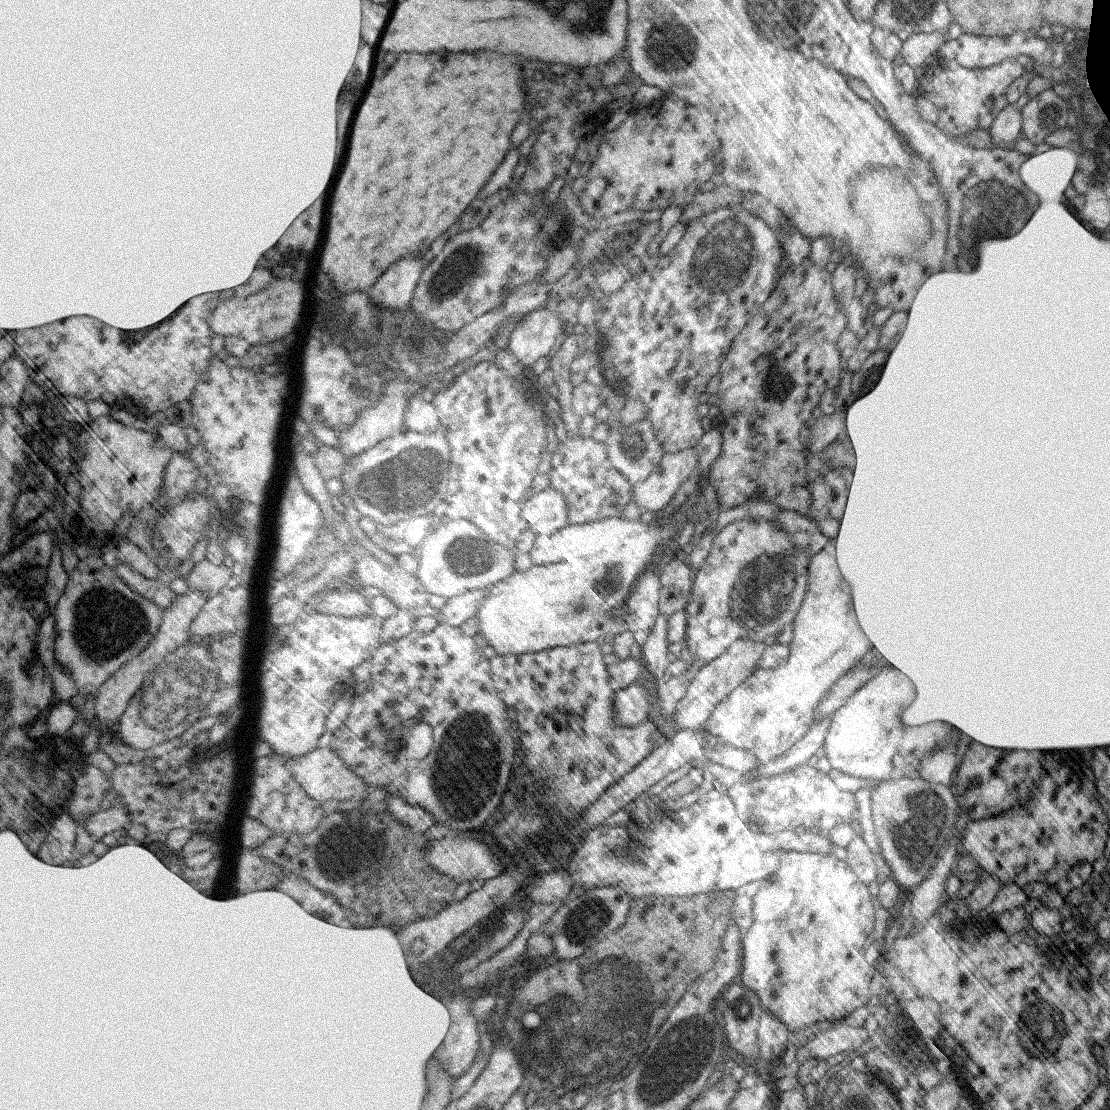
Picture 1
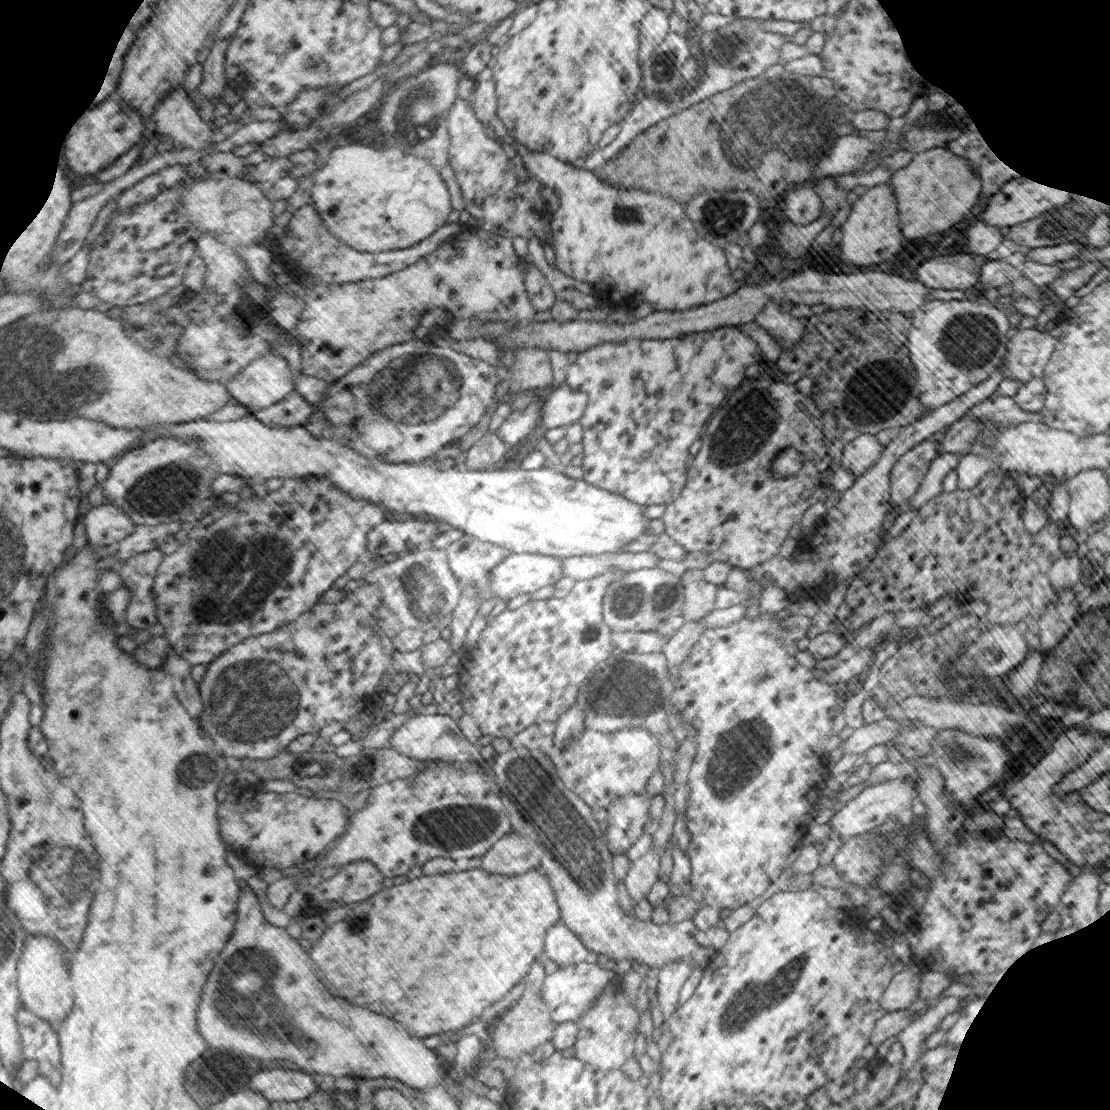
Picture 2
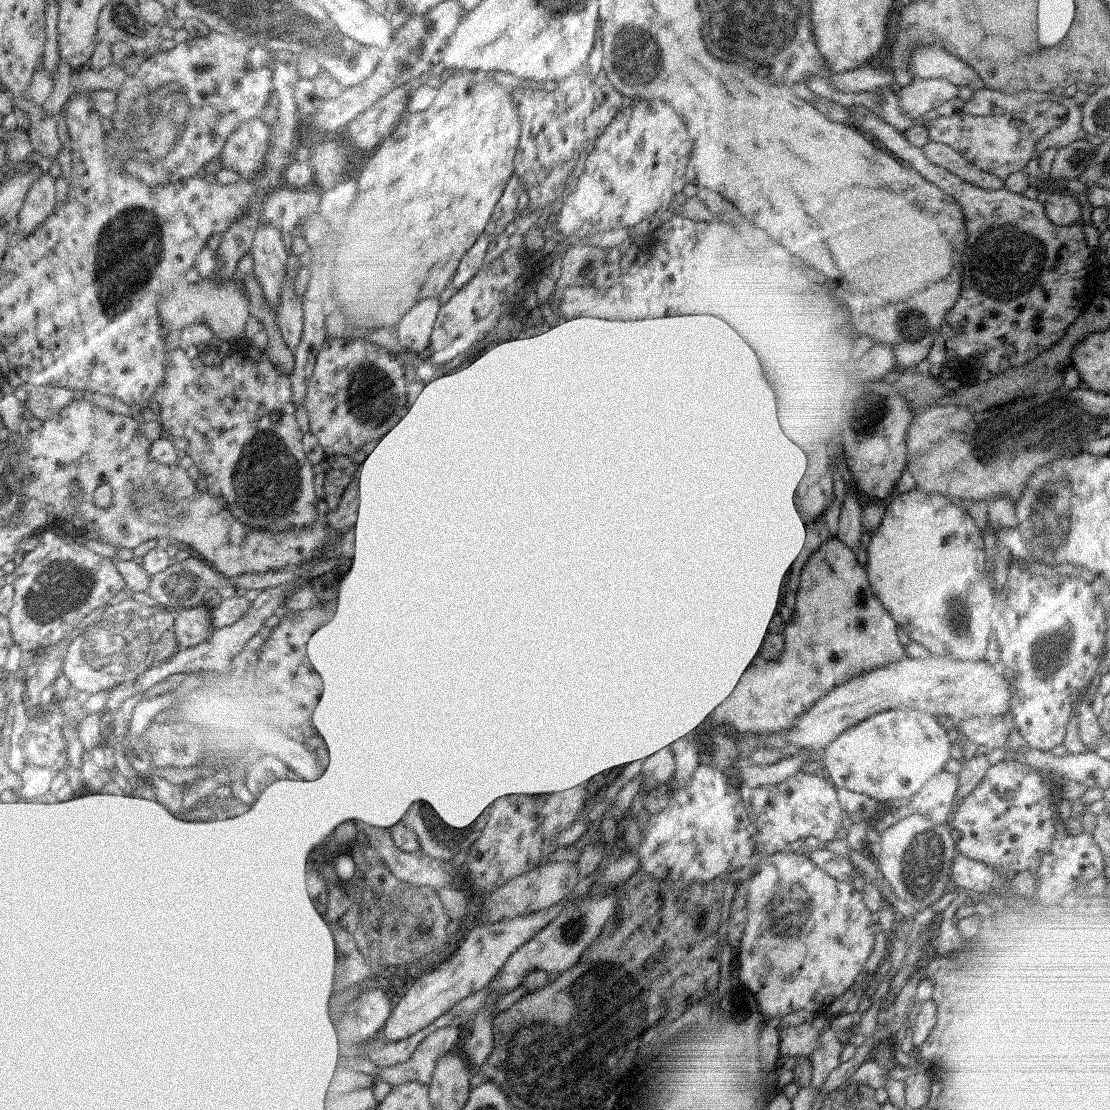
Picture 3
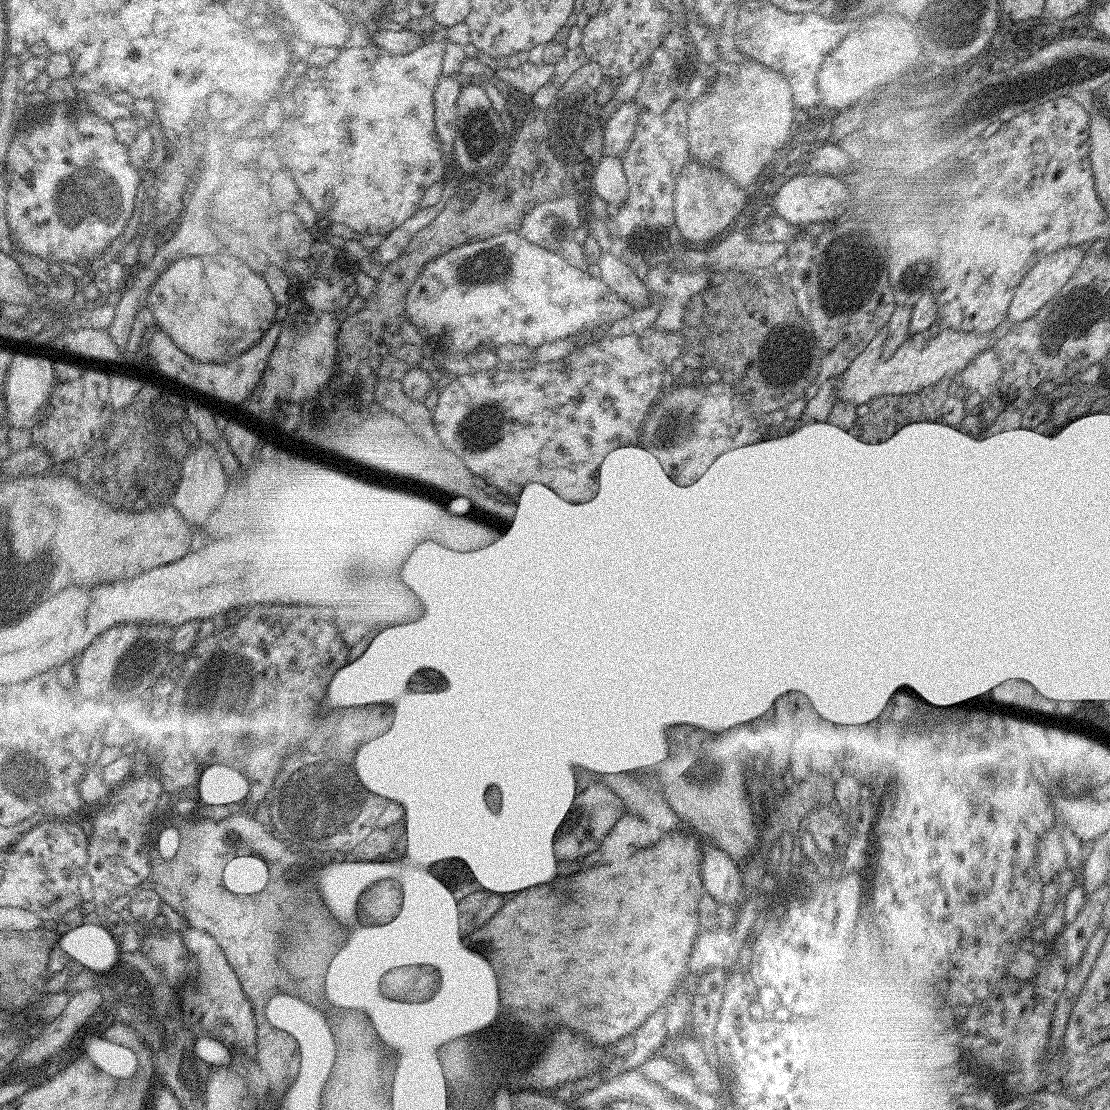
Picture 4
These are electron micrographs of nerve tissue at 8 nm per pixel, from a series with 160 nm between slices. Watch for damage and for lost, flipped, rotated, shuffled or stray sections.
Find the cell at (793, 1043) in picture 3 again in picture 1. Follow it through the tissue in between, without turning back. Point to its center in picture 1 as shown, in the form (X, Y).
(830, 1042)

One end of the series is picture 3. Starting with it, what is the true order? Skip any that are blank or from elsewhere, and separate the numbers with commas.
3, 1, 2, 4

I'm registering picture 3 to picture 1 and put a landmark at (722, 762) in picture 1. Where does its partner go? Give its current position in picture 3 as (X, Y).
(738, 753)

